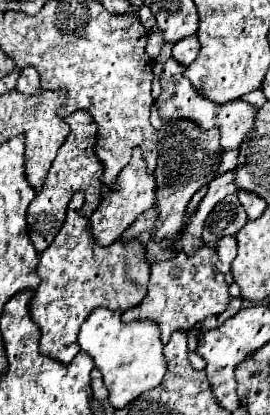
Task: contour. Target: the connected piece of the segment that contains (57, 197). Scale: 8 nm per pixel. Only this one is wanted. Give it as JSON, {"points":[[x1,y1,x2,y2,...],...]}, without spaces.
{"points":[[74,111,72,115,66,117,66,123,70,127,70,135,66,137,64,145,60,147,60,151,58,151,58,155,56,155,56,159,54,159,54,163,48,171,44,187,36,195,32,205,28,207,28,215,26,215,28,235,30,235,30,239,32,239,32,243,38,251,44,251,52,243,52,239,56,237,58,229,62,227,62,221,64,221,62,217,66,215,66,207,68,207,68,201,74,195,74,191,84,191,84,195,86,195,86,201,84,201,84,215,86,217,90,217,102,201,102,195,100,195,102,163,94,155,96,125,86,111]]}

